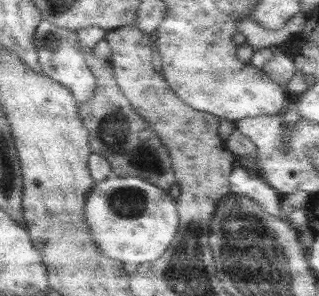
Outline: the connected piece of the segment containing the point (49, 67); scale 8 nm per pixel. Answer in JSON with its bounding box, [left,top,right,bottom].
[34,19,96,103]

